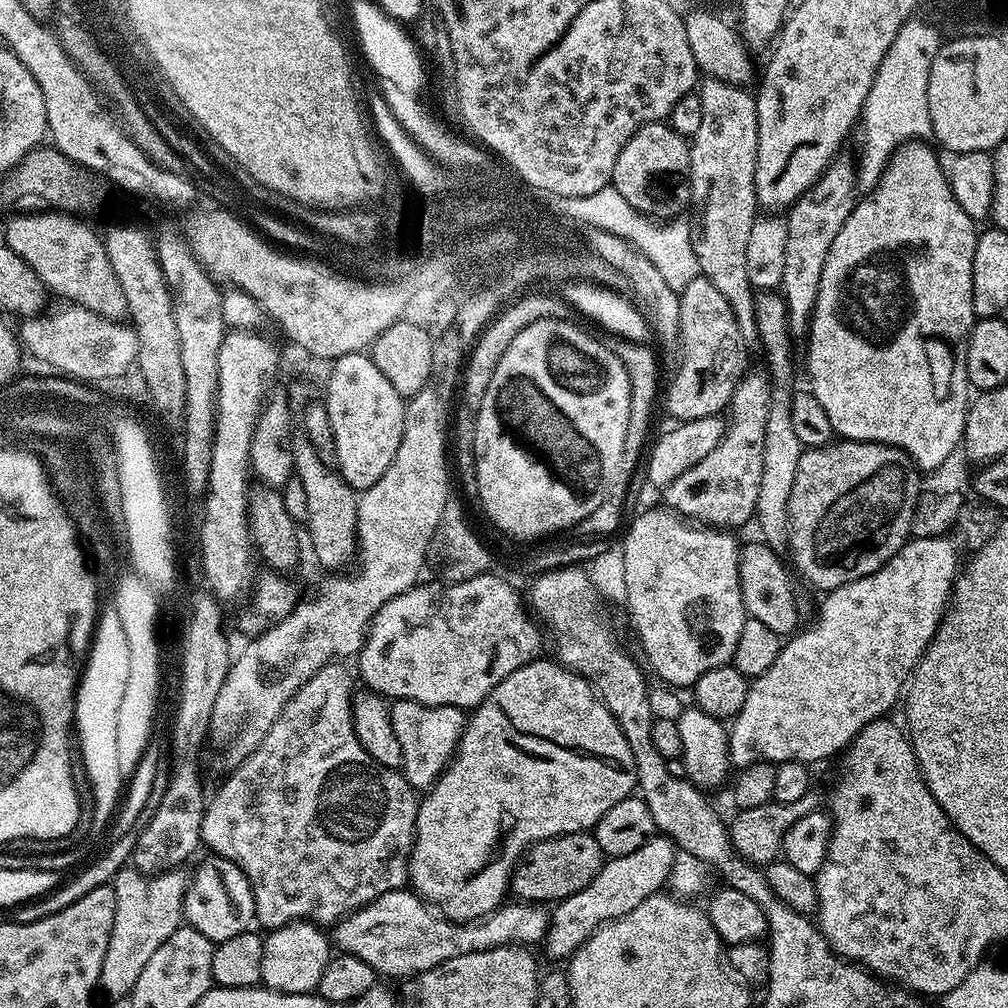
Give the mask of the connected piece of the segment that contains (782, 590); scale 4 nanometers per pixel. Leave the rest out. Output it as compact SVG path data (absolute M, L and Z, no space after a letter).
M763 542L745 543L740 549L738 558L738 578L745 613L751 619L770 626L770 630L774 630L774 634L778 634L781 638L788 638L797 631L796 623L800 620L800 612L796 609L796 594L792 590L793 577L786 564L786 569L784 569L783 562L776 556L779 556L777 549L770 548Z

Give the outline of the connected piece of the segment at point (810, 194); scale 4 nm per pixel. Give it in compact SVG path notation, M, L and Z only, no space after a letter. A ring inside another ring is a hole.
M837 158L816 180L816 185L787 209L786 264L778 288L788 307L788 330L793 337L808 335L808 323L812 320L814 302L818 298L818 282L822 282L822 266L826 266L826 254L830 254L838 230L842 230L846 218L852 213L855 192L858 192L855 163L851 159Z

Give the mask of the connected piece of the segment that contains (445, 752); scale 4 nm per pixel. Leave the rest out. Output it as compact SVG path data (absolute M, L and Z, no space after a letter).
M413 700L391 701L392 725L394 734L398 734L398 743L402 746L404 763L402 771L410 786L417 790L427 790L432 787L448 767L448 761L456 754L460 745L460 736L464 733L466 712L463 708L454 706L430 706Z

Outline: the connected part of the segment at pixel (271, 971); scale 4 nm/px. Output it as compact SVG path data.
M297 920L295 924L271 929L264 936L262 950L263 987L286 994L315 993L330 959L328 944L330 948L325 929L306 920Z

